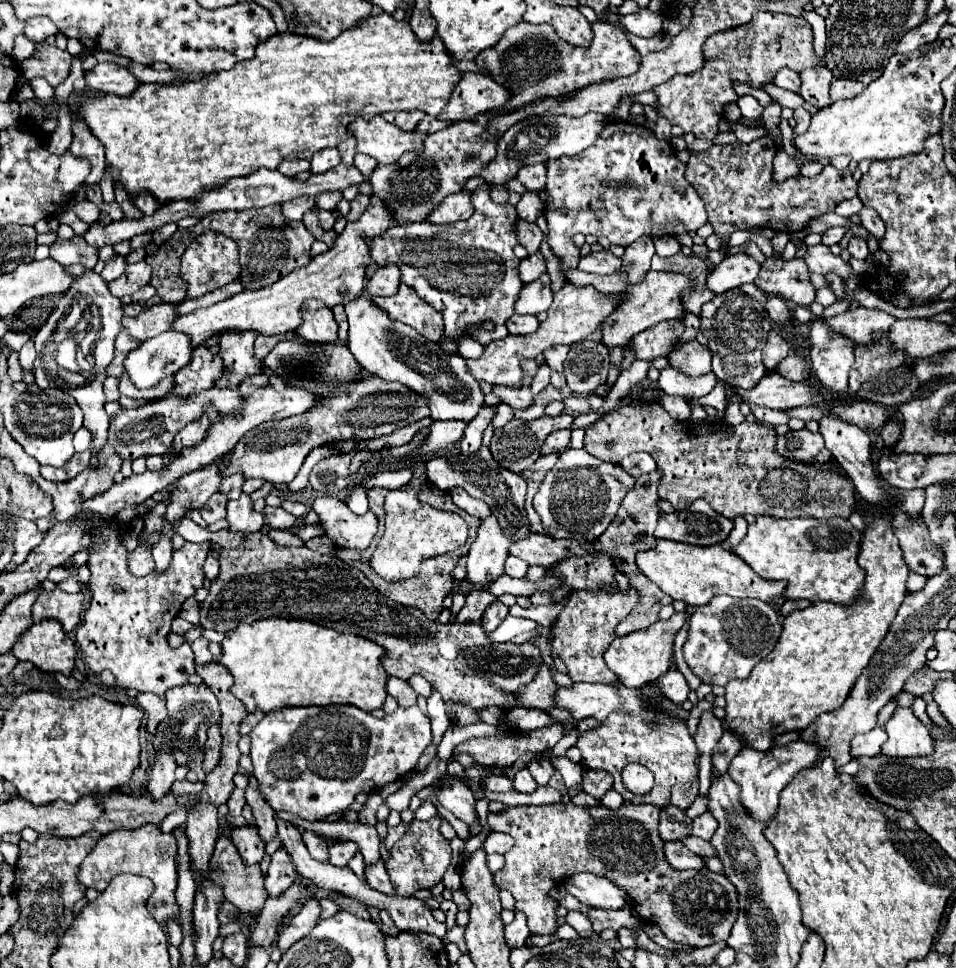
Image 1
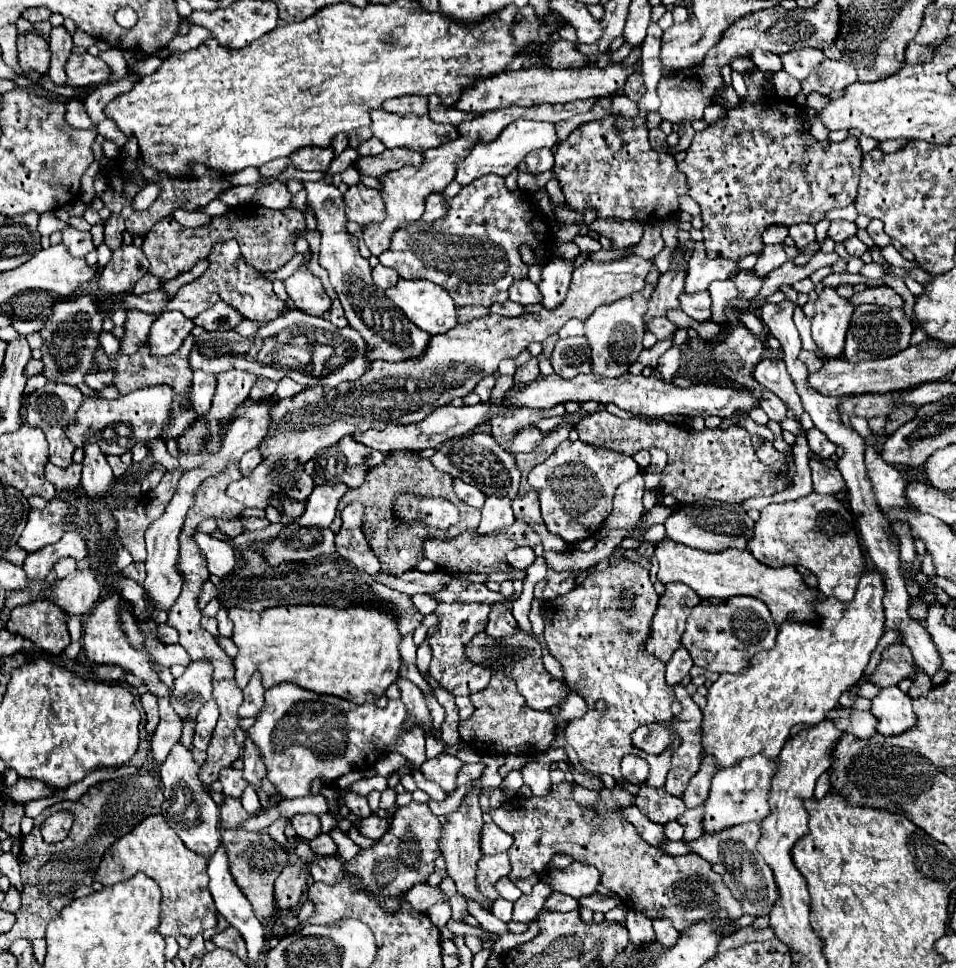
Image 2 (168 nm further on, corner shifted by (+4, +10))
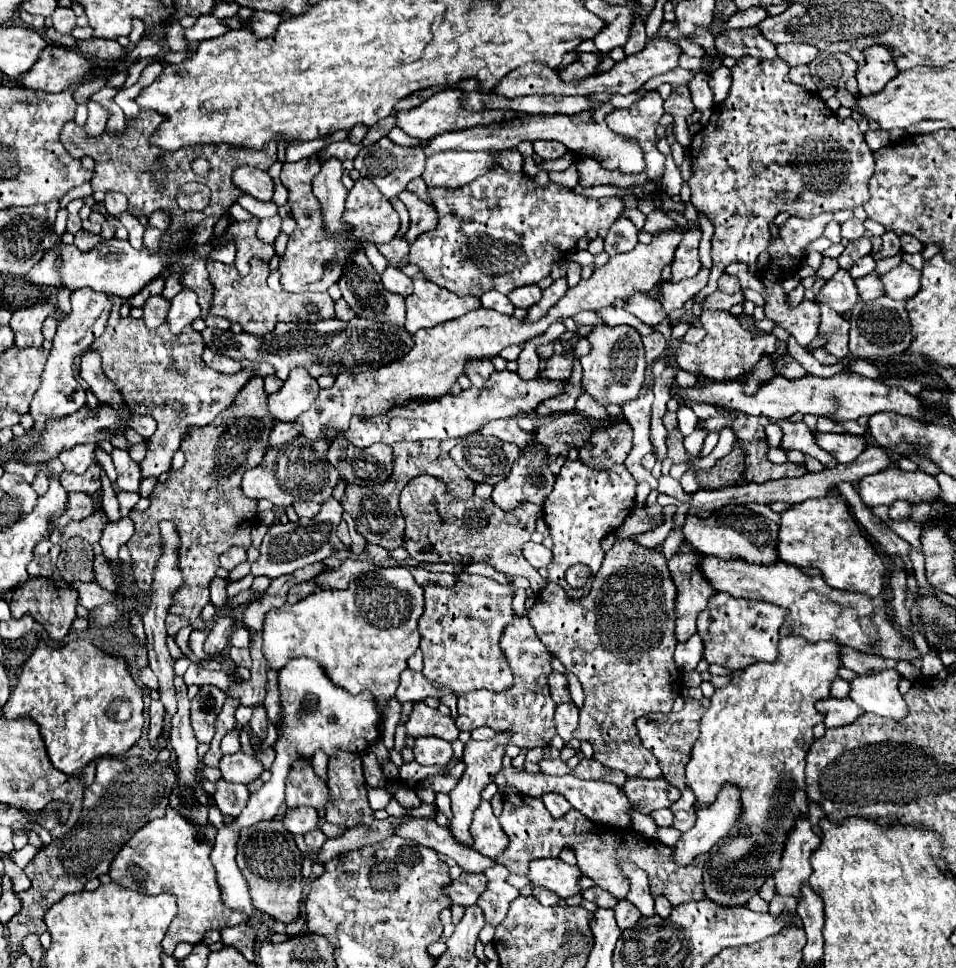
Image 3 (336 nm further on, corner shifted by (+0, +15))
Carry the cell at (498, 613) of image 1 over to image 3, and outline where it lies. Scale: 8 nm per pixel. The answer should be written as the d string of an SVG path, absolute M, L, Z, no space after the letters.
M515 615L511 623L505 627L499 647L511 667L513 673L513 687L509 687L503 693L491 693L487 689L477 689L459 695L459 715L455 719L455 725L459 731L471 731L475 727L487 725L497 733L507 733L509 743L521 747L521 749L533 749L533 747L545 747L549 741L557 735L555 731L555 703L551 701L547 693L547 673L553 671L549 663L549 653L545 645L539 641L535 631L531 629L531 623L527 615Z

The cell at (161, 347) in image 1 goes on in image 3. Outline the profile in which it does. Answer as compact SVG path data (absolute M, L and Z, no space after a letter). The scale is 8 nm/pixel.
M181 291L173 301L171 301L171 309L167 313L167 323L173 335L179 335L185 327L193 325L195 319L199 319L201 309L197 305L197 299L193 297L193 293Z

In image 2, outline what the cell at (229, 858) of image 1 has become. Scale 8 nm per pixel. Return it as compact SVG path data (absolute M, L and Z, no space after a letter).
M223 830L221 834L223 844L229 854L231 862L231 874L237 882L237 886L243 890L243 894L253 904L255 916L269 918L275 914L275 894L273 894L273 882L283 872L283 868L289 864L289 848L277 844L267 832L245 832L245 830Z

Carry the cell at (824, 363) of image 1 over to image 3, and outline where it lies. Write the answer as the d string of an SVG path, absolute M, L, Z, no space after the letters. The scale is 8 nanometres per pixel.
M839 269L825 285L823 289L815 295L815 301L819 305L827 305L831 307L833 311L837 313L847 313L853 309L853 305L859 301L859 295L857 295L857 289L855 289L855 283L849 275L849 271L845 269Z

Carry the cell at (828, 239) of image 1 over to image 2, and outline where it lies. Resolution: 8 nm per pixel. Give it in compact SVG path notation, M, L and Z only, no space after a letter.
M833 220L829 228L829 238L835 242L845 242L847 238L857 234L857 224L847 222L847 220Z

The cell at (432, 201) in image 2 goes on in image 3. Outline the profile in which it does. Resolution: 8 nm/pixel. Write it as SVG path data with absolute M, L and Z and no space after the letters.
M403 191L397 195L405 207L409 209L411 215L411 223L409 223L409 231L405 233L405 239L411 243L415 241L415 237L423 231L431 231L437 225L437 211L431 203L425 203L423 199L419 199L413 191Z

